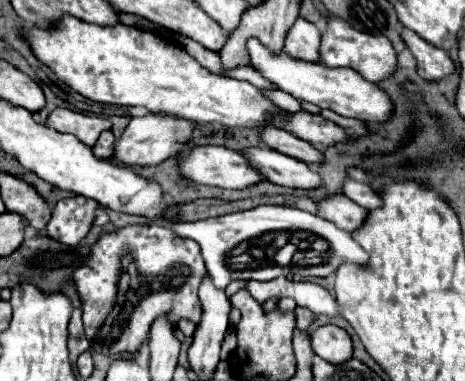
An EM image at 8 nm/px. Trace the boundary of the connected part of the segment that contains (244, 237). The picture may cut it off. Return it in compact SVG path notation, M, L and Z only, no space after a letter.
M256 206L252 210L226 214L218 218L208 218L202 222L174 222L170 226L178 236L192 238L200 244L206 268L216 288L226 288L232 280L274 280L278 276L302 276L302 278L328 278L344 262L356 266L368 266L368 254L362 252L360 244L336 224L322 220L310 212L292 206Z

